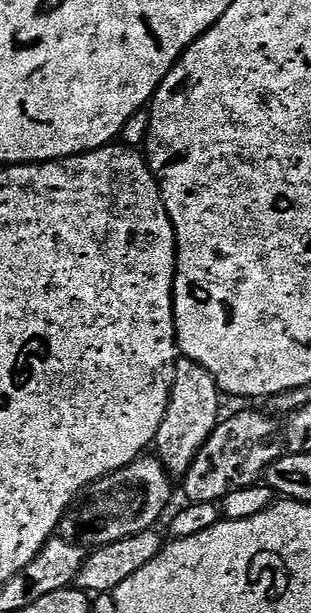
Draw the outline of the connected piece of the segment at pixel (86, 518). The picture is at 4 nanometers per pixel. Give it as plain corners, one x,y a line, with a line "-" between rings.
158,456
138,457
133,463
88,485
85,496
76,497
64,513
59,522
58,536
84,547
98,547
117,543
117,539
137,535
146,529
155,529
171,501
171,481
172,474
167,472

